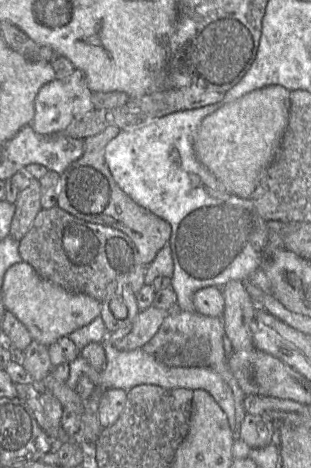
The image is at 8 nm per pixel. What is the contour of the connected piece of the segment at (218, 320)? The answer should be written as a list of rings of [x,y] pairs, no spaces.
[[[172,309],[163,320],[156,334],[141,349],[146,353],[155,356],[164,364],[169,366],[180,366],[181,352],[183,352],[184,345],[186,345],[190,339],[198,339],[209,343],[210,354],[206,360],[206,366],[216,372],[222,373],[232,388],[235,401],[235,421],[236,424],[240,425],[247,414],[243,405],[246,394],[238,386],[232,373],[228,373],[227,359],[233,350],[231,343],[225,334],[222,316],[211,317],[202,315],[198,312],[187,312]]]

